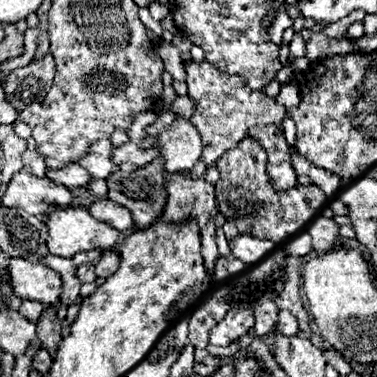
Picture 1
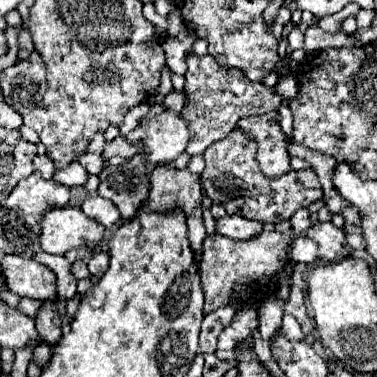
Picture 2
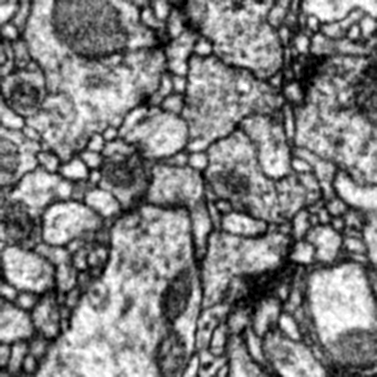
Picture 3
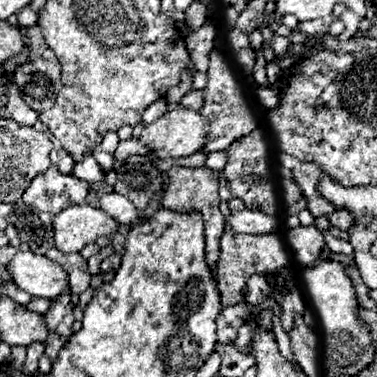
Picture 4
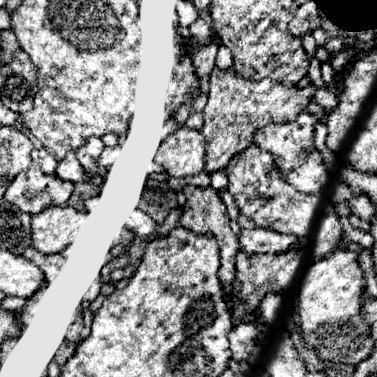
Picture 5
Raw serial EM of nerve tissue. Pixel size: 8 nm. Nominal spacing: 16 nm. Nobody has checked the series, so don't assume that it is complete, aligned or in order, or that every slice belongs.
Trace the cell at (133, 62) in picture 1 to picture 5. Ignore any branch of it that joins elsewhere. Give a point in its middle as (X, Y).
(98, 59)

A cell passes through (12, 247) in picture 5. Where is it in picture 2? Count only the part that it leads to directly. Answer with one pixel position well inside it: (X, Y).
(15, 234)

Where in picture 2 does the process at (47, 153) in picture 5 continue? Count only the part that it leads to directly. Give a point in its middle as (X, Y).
(43, 164)

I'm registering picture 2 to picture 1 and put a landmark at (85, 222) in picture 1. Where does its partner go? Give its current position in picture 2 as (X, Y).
(76, 219)

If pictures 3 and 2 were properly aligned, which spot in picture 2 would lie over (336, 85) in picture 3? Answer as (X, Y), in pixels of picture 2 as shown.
(334, 79)

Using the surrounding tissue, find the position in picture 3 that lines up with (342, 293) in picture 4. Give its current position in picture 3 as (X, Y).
(359, 293)

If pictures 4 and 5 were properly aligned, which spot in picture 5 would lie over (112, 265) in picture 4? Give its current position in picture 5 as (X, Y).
(125, 274)

